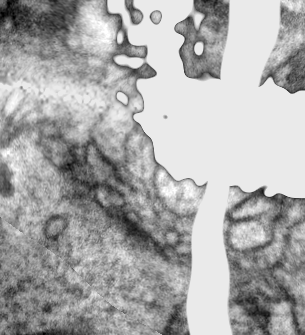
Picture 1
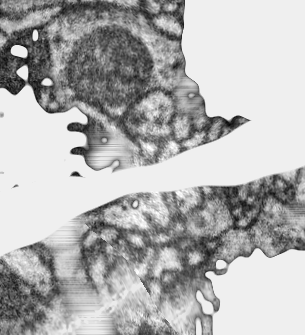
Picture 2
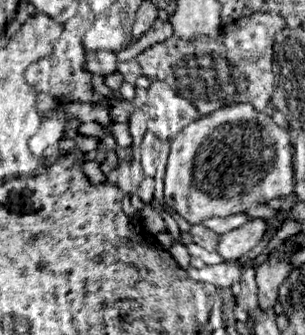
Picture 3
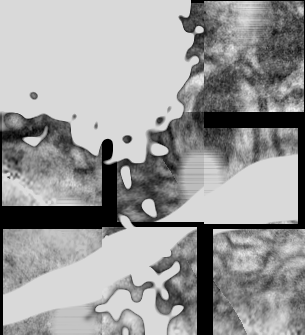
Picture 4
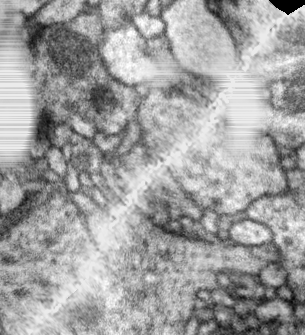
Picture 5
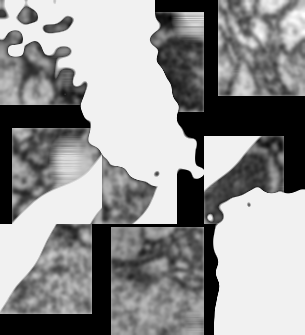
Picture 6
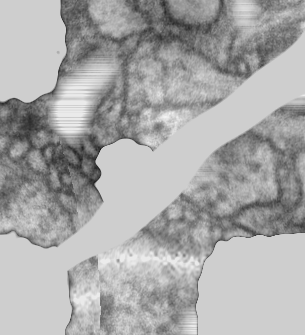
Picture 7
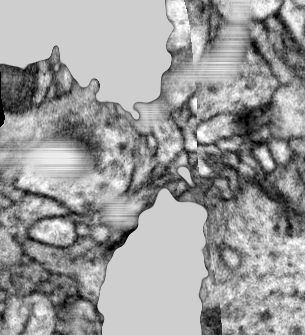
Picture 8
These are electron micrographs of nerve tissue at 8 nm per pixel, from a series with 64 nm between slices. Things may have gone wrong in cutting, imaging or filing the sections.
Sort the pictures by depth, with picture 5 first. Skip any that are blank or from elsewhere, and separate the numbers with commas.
5, 7, 8, 1, 4, 3, 2, 6

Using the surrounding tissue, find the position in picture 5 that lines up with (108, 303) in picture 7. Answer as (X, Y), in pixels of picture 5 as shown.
(99, 307)

